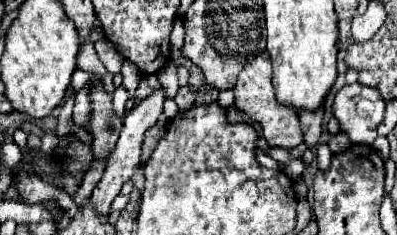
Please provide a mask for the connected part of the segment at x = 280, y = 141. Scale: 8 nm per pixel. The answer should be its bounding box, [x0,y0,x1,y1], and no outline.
[235,53,303,147]

